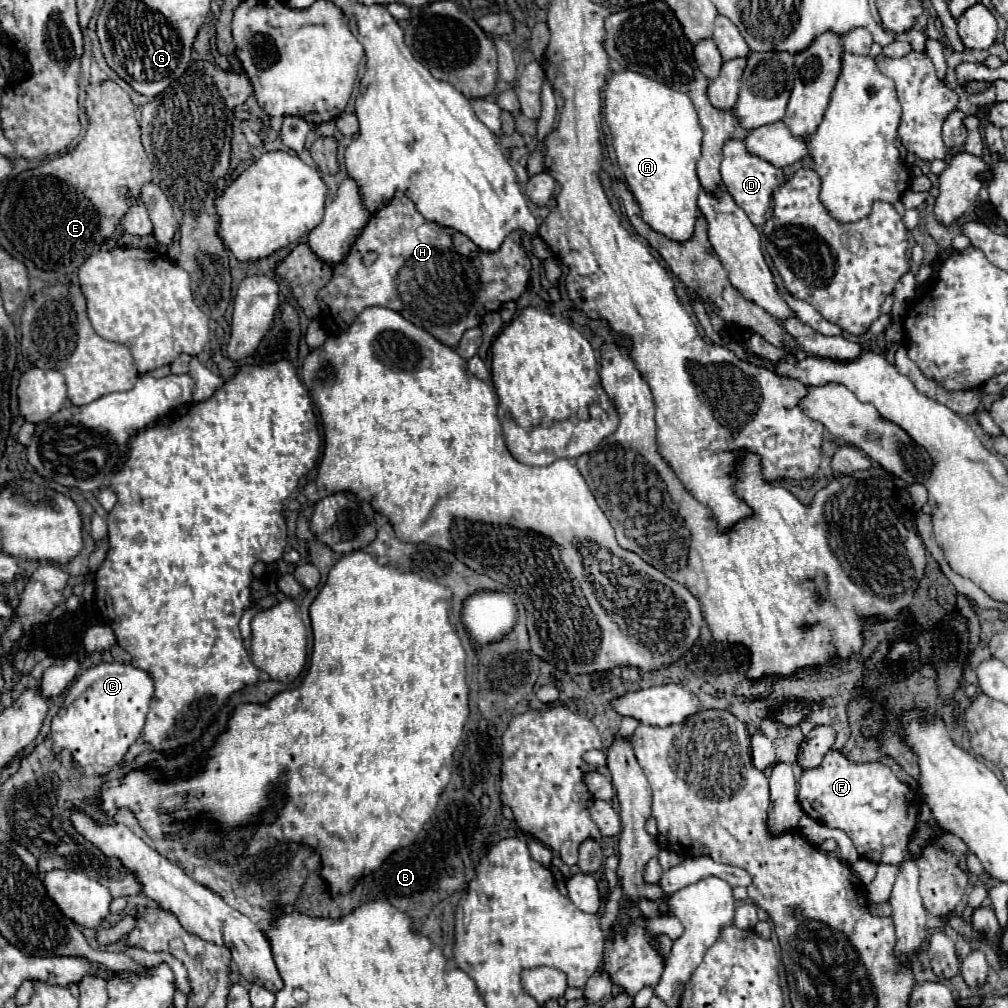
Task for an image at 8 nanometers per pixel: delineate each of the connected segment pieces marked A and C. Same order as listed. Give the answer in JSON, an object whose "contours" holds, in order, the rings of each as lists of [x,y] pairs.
{"contours":[[[[635,71],[613,73],[605,85],[605,121],[613,133],[613,147],[625,181],[641,207],[643,221],[657,233],[673,241],[687,241],[693,235],[697,219],[697,197],[701,183],[697,177],[697,161],[701,157],[701,125],[691,99],[655,79]]],[[[99,663],[83,671],[67,695],[75,695],[75,699],[51,721],[53,753],[61,759],[61,753],[67,751],[81,769],[107,775],[115,765],[121,765],[123,755],[141,735],[153,697],[153,679],[133,665]]]]}

